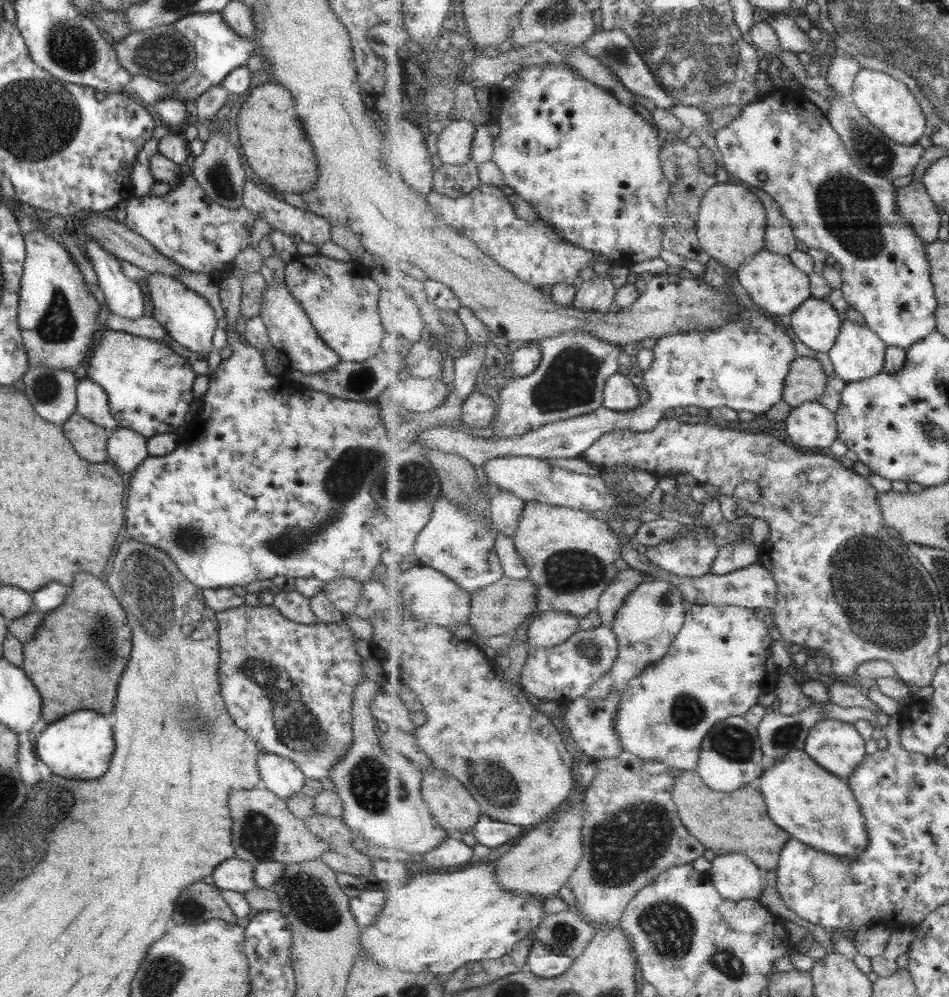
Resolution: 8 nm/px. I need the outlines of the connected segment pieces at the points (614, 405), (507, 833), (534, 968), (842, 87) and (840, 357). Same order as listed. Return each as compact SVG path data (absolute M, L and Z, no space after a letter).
M615 373L606 382L603 407L616 411L632 411L641 405L637 385L623 374Z
M483 814L471 833L479 844L489 848L499 848L521 835L522 828L519 825L493 820Z
M535 940L528 958L530 971L537 976L553 979L565 974L574 964L574 958L555 952L545 943Z
M836 51L835 57L832 57L827 80L837 93L851 99L854 82L861 69L858 60Z
M844 319L838 342L828 352L834 372L847 382L883 375L888 346L867 325Z

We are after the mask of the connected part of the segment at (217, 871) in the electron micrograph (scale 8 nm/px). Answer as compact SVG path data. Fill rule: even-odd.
M233 856L220 862L210 875L215 887L244 894L255 886L253 871L252 864Z

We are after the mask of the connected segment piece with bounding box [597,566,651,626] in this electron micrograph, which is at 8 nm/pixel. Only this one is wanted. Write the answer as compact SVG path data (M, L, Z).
M631 566L622 571L618 577L615 577L614 582L603 592L597 608L603 624L611 626L614 618L618 614L619 608L625 604L626 598L633 593L640 584L647 582L648 579L651 579L649 574Z

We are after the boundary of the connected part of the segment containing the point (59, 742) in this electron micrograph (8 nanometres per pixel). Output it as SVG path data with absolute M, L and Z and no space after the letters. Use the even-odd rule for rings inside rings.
M89 709L69 713L69 716L47 724L47 728L40 732L35 739L34 753L53 775L84 781L99 778L106 773L114 749L109 722L112 722L110 717L97 716Z

